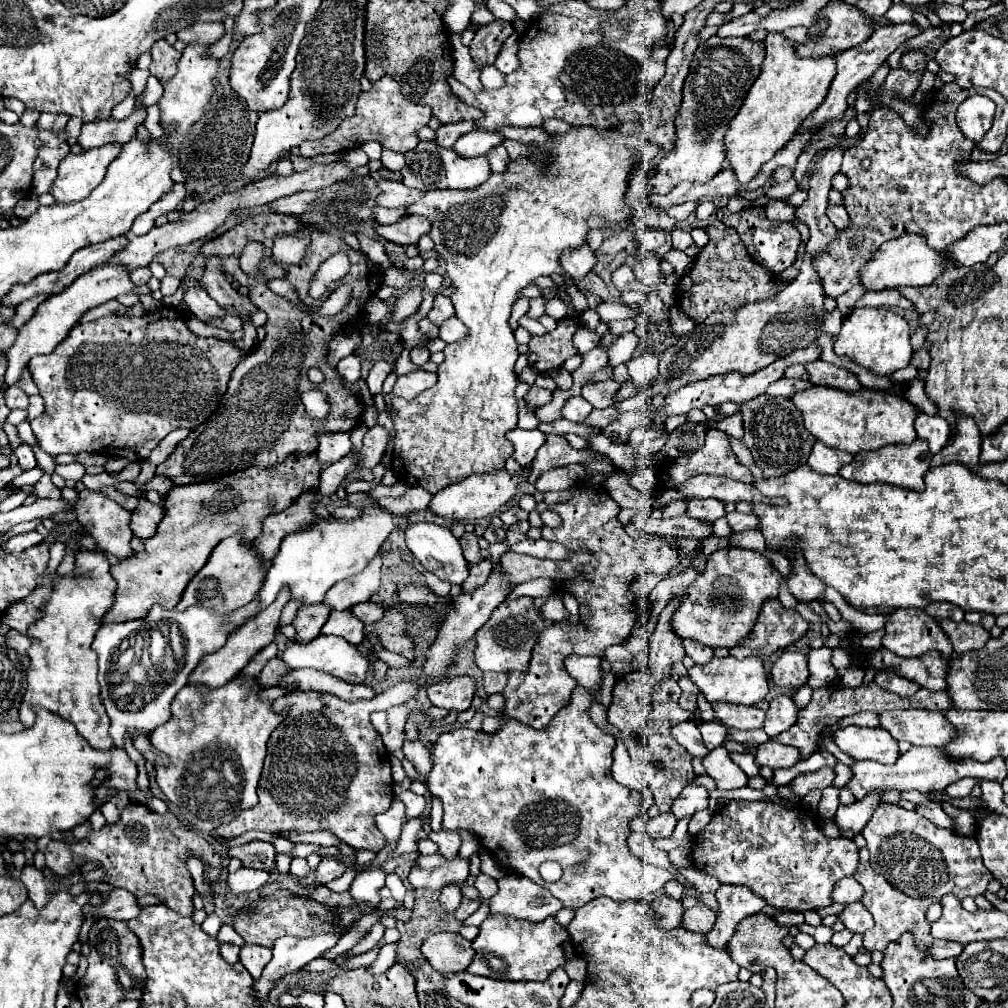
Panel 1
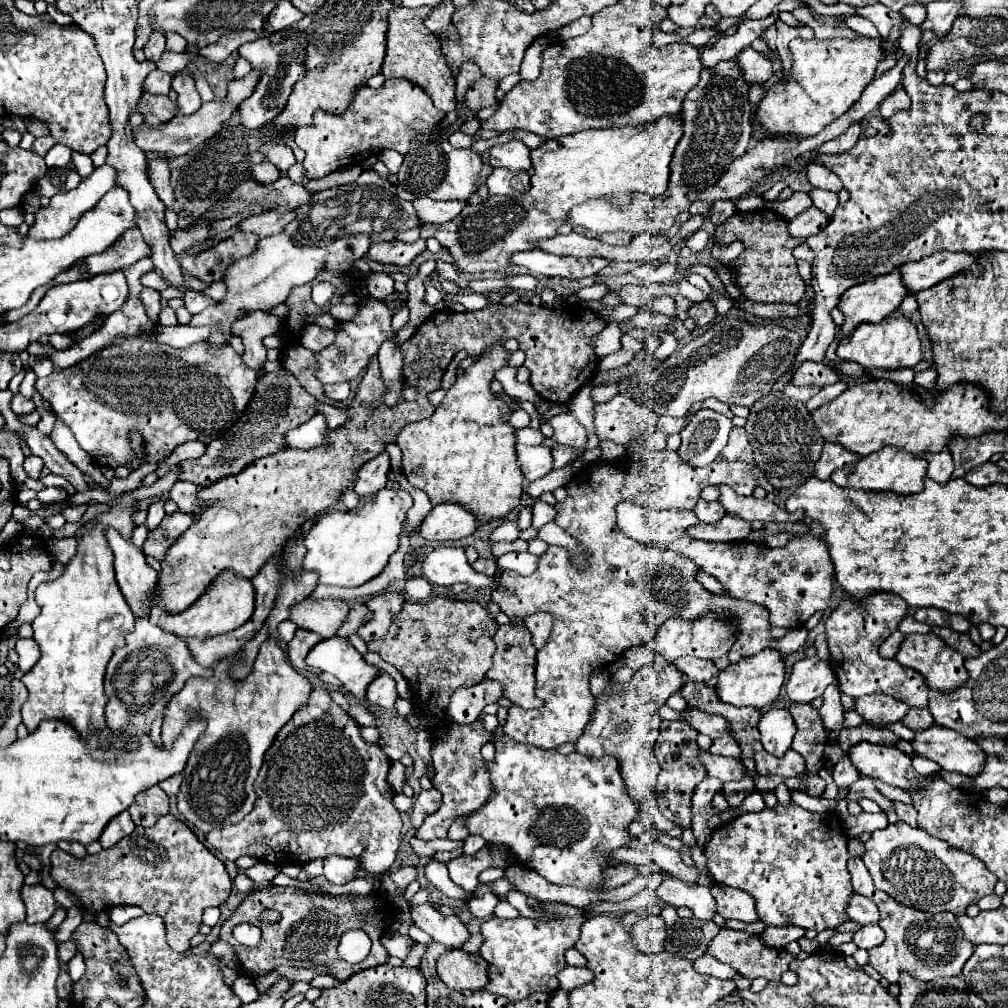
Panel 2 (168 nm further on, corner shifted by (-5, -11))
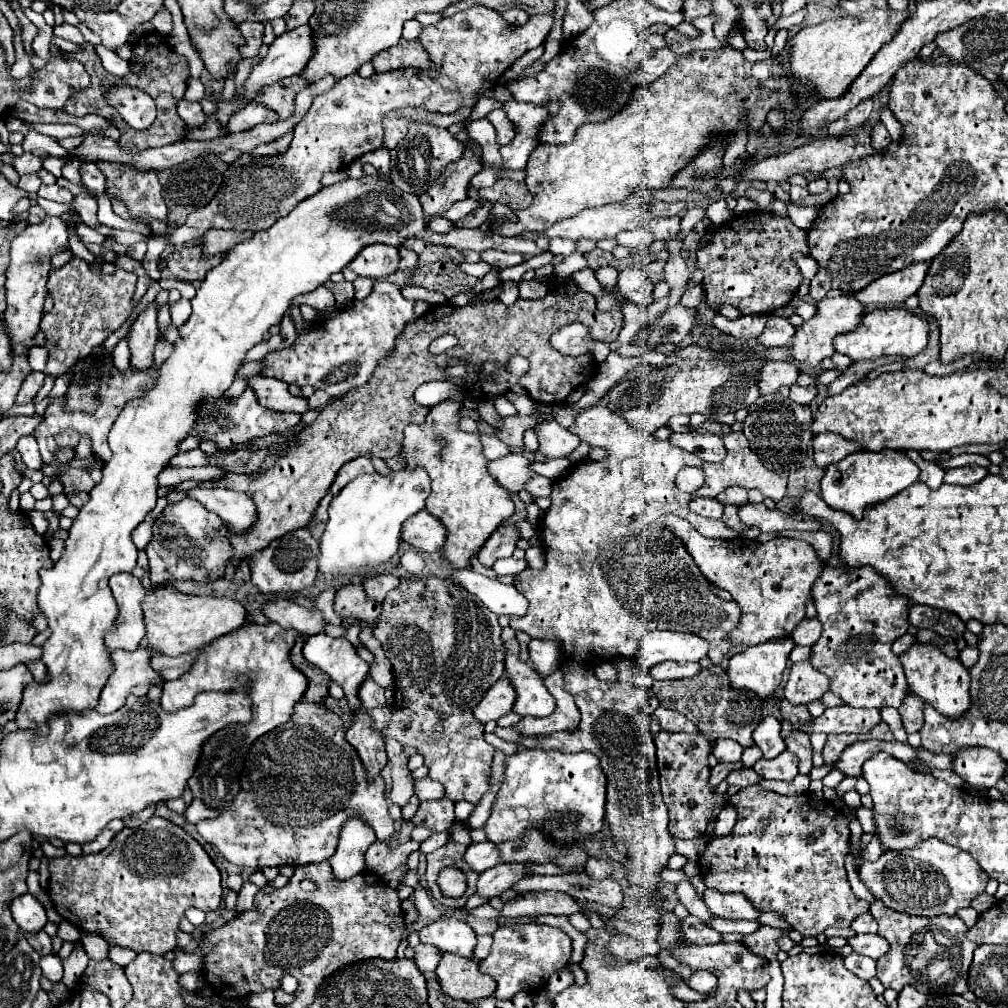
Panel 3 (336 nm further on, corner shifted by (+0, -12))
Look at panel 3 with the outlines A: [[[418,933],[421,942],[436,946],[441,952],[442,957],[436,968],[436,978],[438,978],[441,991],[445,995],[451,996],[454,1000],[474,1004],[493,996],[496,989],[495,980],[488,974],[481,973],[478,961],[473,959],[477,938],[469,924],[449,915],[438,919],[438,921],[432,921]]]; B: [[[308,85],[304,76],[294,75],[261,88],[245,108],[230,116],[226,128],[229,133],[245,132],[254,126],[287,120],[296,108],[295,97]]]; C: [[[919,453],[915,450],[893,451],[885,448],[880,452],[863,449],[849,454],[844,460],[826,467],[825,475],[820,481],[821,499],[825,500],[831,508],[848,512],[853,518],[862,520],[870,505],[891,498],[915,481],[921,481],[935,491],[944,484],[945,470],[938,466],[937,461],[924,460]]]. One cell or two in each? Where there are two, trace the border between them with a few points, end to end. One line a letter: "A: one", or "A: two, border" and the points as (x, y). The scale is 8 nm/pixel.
A: two, border (441, 953), (455, 953), (472, 959)
B: two, border (252, 101), (269, 107), (279, 119)
C: two, border (905, 451), (904, 453), (918, 468), (918, 480)

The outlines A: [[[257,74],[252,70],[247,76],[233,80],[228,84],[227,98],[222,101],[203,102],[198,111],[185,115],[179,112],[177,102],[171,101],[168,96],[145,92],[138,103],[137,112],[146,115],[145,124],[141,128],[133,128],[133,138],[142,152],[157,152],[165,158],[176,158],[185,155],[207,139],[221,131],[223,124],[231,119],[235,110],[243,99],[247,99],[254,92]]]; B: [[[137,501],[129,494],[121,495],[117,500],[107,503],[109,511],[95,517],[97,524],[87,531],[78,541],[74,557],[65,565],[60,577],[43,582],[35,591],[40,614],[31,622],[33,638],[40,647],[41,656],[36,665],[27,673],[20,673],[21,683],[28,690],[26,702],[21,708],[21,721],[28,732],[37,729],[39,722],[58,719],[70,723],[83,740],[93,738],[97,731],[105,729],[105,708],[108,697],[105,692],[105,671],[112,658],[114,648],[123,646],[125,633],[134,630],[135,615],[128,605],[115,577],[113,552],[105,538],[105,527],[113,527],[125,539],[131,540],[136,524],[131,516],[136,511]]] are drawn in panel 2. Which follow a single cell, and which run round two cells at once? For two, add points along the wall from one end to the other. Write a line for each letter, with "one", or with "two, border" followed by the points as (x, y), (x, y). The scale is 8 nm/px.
A: two, border (178, 112), (165, 122), (157, 125), (145, 124)
B: one

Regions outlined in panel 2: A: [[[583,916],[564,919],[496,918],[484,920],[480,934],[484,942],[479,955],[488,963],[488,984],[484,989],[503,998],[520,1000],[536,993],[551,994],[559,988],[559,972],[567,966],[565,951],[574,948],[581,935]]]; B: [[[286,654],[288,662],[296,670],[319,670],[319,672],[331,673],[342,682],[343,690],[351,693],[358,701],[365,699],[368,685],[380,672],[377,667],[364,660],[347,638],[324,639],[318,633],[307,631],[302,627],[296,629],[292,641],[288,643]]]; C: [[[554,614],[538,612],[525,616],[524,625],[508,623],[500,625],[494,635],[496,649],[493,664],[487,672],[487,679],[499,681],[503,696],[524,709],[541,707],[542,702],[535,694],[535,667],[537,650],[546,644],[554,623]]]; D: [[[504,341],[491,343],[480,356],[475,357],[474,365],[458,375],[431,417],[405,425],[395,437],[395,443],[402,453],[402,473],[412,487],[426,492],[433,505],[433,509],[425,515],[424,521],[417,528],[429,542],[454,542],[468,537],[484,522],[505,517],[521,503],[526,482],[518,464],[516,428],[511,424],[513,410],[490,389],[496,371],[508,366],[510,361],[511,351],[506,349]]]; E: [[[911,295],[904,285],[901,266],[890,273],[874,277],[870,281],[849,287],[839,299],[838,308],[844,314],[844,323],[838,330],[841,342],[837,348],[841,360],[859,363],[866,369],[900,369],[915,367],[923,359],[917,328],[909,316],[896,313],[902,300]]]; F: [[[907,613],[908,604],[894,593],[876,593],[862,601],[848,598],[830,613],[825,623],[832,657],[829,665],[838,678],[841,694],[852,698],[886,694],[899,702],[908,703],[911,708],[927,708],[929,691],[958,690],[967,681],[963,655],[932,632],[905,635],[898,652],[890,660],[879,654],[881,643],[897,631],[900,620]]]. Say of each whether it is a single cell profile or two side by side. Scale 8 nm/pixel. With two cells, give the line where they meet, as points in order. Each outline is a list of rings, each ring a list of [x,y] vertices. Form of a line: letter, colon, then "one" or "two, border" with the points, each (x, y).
A: one
B: two, border (323, 638), (305, 656), (304, 661), (312, 669)
C: two, border (524, 624), (532, 636), (533, 645), (537, 649)
D: two, border (433, 506), (446, 501), (459, 502), (483, 522)
E: two, border (895, 313), (890, 313), (879, 322), (862, 322), (842, 339)
F: two, border (892, 658), (900, 664), (916, 670), (931, 689)

